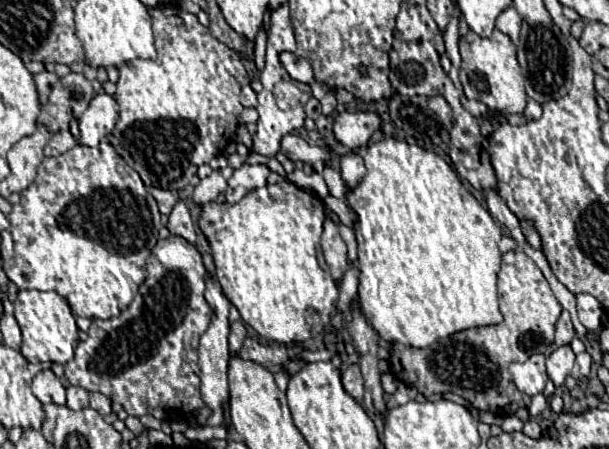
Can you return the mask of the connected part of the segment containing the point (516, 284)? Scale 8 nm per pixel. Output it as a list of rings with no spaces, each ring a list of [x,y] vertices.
[[[519,249],[503,255],[497,289],[499,309],[505,317],[503,323],[459,331],[427,349],[401,347],[395,343],[391,345],[391,371],[399,377],[401,363],[403,379],[413,383],[425,397],[435,393],[455,393],[467,399],[475,409],[499,417],[513,415],[515,409],[525,407],[525,395],[519,393],[511,381],[509,363],[527,361],[535,353],[545,353],[545,349],[555,341],[555,323],[563,307],[555,299],[541,269]]]

